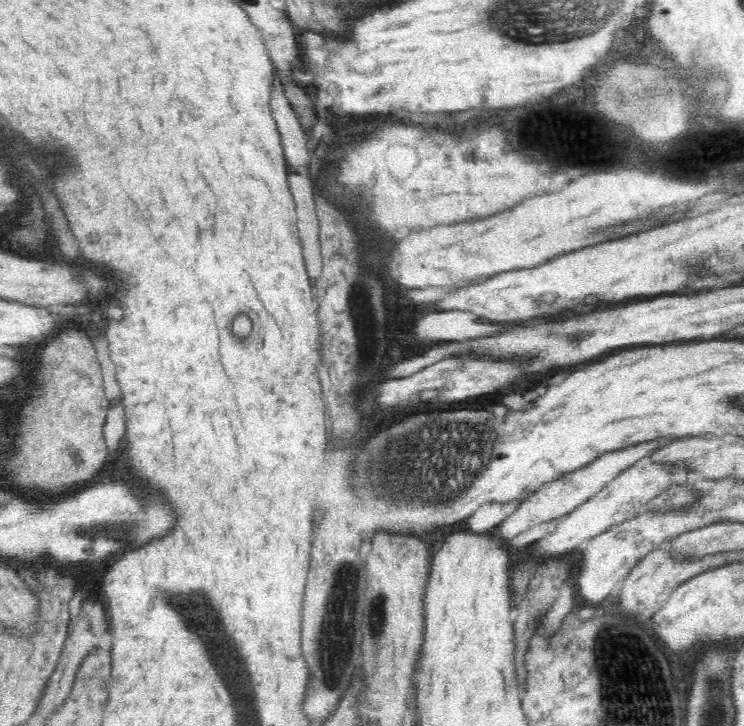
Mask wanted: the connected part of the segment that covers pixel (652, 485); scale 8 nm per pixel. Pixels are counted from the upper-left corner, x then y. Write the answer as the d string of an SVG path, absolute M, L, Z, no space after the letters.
M648 459L634 462L624 472L621 472L612 482L609 482L600 492L590 497L586 502L577 506L572 512L558 519L554 531L528 546L540 558L554 558L582 547L592 537L606 532L611 526L637 517L644 513L648 502L654 500L661 492L680 486L690 481L687 468L682 463L656 463Z

